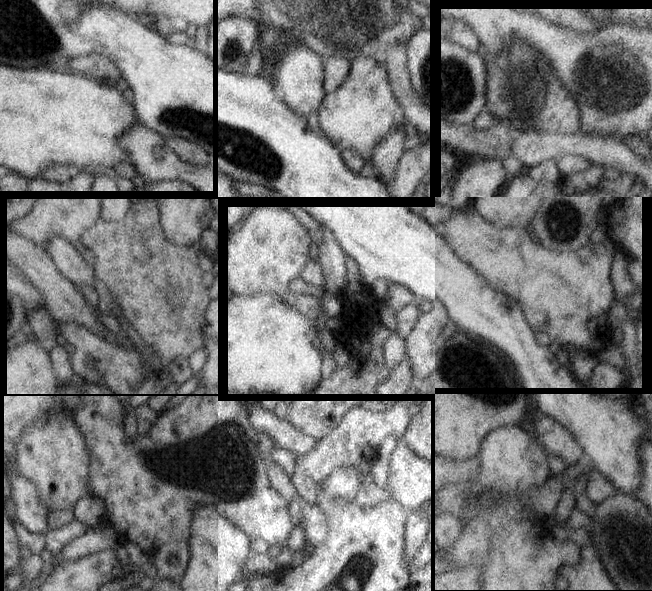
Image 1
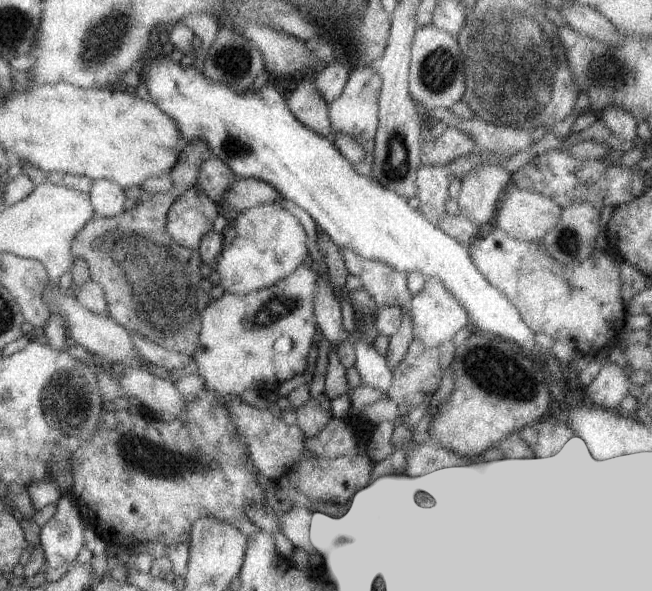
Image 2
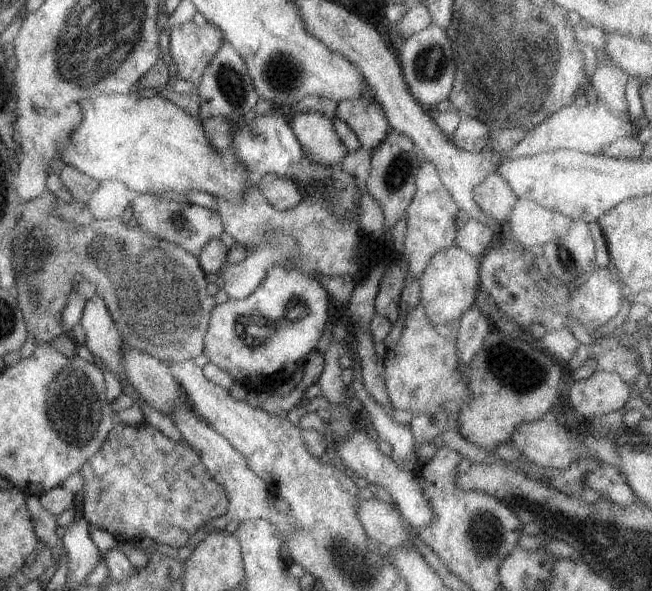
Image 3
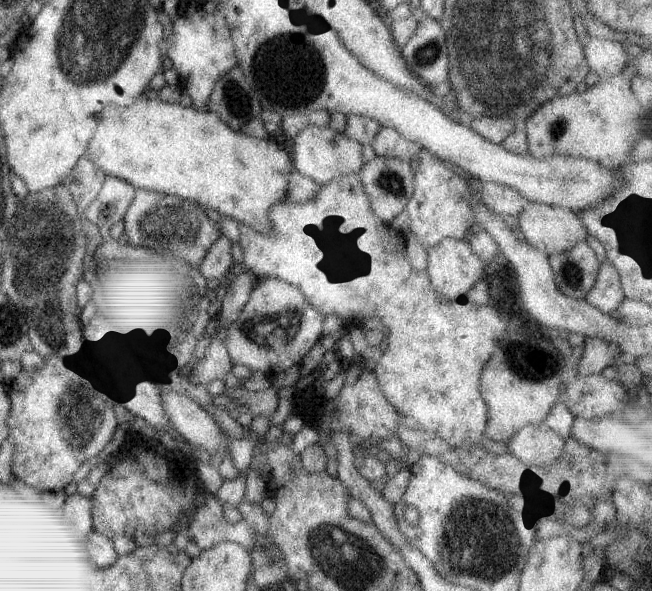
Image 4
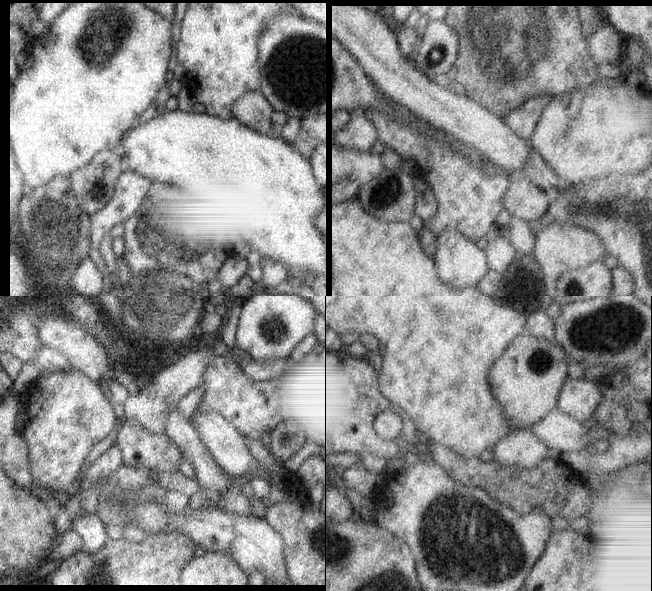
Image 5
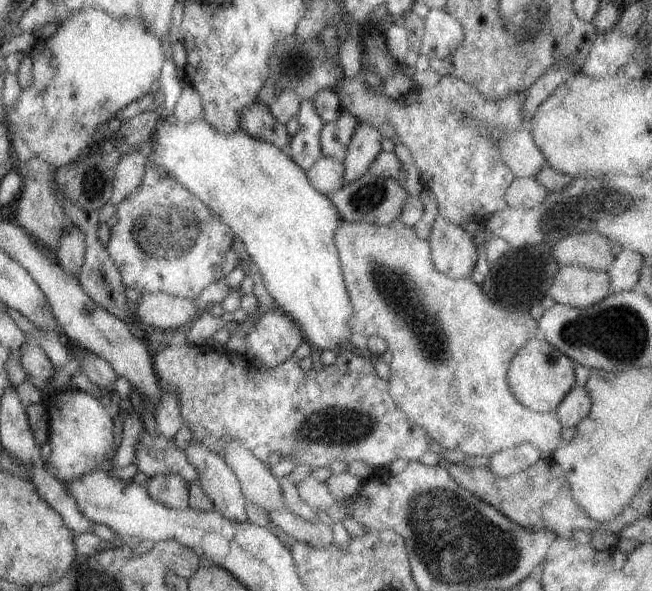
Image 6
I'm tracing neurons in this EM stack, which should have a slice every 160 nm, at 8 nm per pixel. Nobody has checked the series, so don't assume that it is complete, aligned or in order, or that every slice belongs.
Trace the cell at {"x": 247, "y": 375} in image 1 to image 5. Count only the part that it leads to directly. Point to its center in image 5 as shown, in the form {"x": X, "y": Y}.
{"x": 272, "y": 321}

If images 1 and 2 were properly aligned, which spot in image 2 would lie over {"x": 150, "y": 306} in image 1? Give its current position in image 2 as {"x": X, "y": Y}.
{"x": 144, "y": 305}

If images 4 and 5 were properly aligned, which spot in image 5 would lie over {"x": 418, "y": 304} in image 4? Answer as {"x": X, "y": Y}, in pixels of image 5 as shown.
{"x": 416, "y": 304}

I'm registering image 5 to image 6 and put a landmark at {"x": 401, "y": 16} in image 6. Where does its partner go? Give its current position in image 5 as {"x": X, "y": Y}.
{"x": 406, "y": 22}

